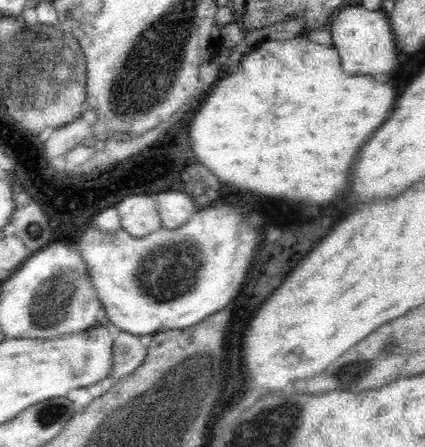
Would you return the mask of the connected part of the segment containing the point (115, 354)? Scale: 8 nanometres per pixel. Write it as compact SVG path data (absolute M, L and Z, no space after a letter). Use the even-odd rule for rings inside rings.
M118 331L112 343L112 366L108 378L120 380L144 362L152 335L133 335Z

